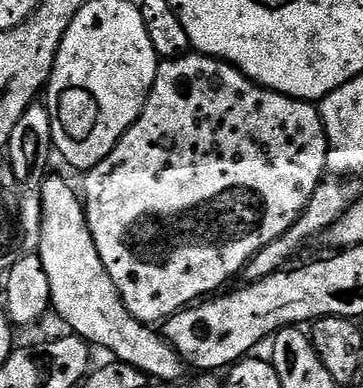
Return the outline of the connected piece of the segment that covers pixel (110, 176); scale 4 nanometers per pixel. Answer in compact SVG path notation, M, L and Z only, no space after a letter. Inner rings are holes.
M190 53L179 59L158 62L157 76L143 105L141 116L135 121L135 125L131 125L131 129L127 129L127 133L123 133L110 155L99 161L99 165L90 167L83 175L85 216L89 222L91 237L95 237L95 249L99 249L99 257L107 273L111 273L111 281L115 281L133 316L141 323L164 324L177 311L183 311L186 307L220 292L232 275L240 276L255 253L259 253L259 249L271 245L271 241L275 241L283 233L287 233L291 225L295 225L295 221L311 201L315 189L326 178L325 162L328 152L329 142L325 136L321 113L312 102L292 99L278 91L269 91L258 83L251 82L238 67L224 63L221 59L213 59L210 55Z

